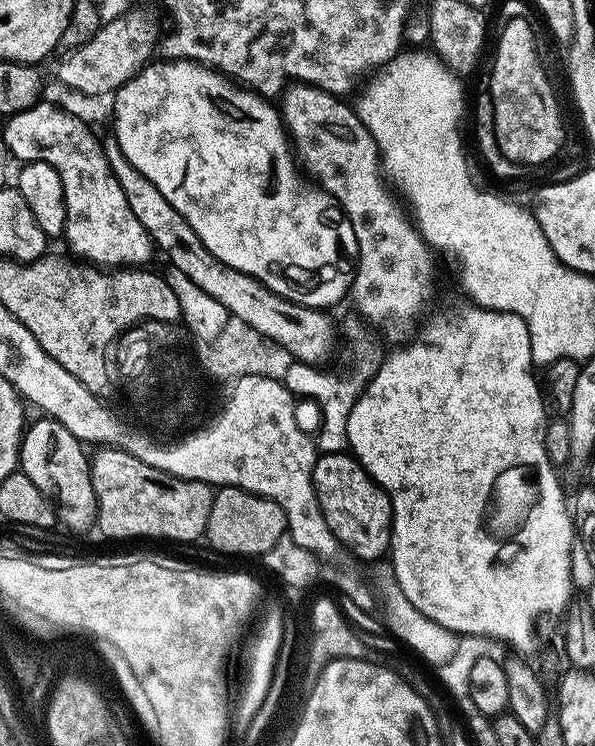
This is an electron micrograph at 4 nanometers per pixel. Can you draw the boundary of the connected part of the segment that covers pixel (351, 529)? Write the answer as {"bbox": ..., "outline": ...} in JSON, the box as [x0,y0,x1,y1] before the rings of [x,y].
{"bbox":[312,451,392,562],"outline":[[[343,451],[317,455],[312,481],[320,509],[326,518],[326,526],[330,526],[341,549],[349,553],[352,551],[357,556],[353,557],[360,562],[376,560],[383,552],[385,555],[389,551],[392,542],[392,500],[380,485],[374,483],[368,471],[359,464],[355,456],[345,454]]]}

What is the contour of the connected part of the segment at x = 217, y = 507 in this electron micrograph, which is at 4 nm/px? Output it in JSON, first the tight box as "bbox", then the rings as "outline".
{"bbox":[206,486,288,557],"outline":[[[220,486],[215,489],[210,506],[210,518],[206,529],[209,540],[220,552],[228,556],[263,557],[286,534],[288,523],[282,506],[257,492],[247,492],[241,488]]]}

